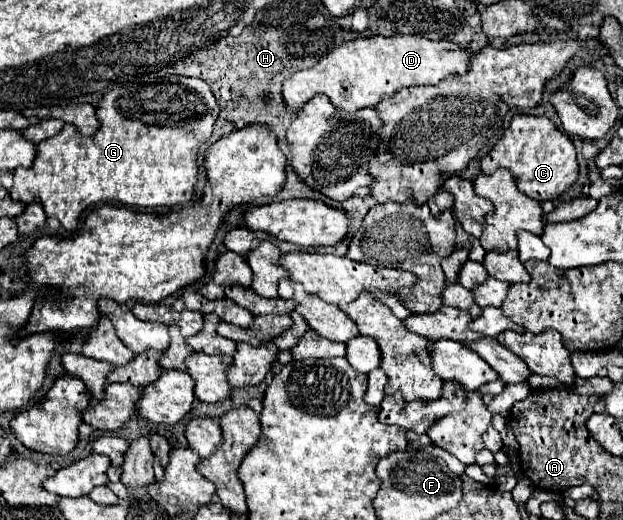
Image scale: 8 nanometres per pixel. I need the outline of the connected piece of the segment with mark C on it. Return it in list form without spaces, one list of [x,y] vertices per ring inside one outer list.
[[[514,114],[502,138],[480,160],[480,172],[490,174],[496,168],[510,170],[518,190],[522,190],[526,196],[538,202],[558,198],[578,178],[578,162],[572,140],[566,134],[562,134],[556,128],[556,124],[550,122],[546,116],[532,114]]]

